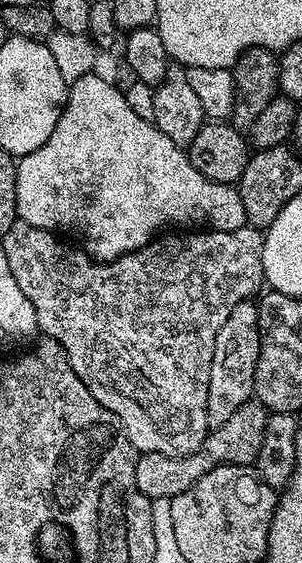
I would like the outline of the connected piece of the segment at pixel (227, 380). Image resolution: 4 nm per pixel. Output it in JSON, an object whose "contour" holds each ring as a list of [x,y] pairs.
{"contour":[[[253,300],[241,301],[232,307],[232,315],[224,319],[224,327],[216,335],[216,347],[212,351],[212,367],[208,379],[207,426],[223,425],[240,406],[254,397],[254,372],[260,351],[258,334],[258,306]]]}

